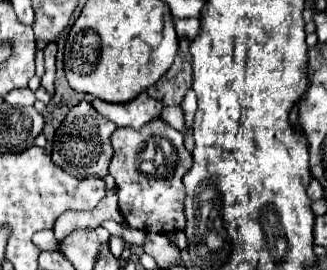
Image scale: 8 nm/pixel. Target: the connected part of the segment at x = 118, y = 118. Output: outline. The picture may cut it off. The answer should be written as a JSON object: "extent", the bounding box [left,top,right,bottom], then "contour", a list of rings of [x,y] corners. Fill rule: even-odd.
{"extent":[91,93,163,129],"contour":[[[141,93],[139,97],[127,103],[107,103],[101,99],[93,99],[91,105],[97,113],[113,121],[117,127],[131,127],[131,129],[143,127],[151,119],[159,117],[163,109],[163,105],[159,105],[159,101],[151,99],[147,93]]]}

